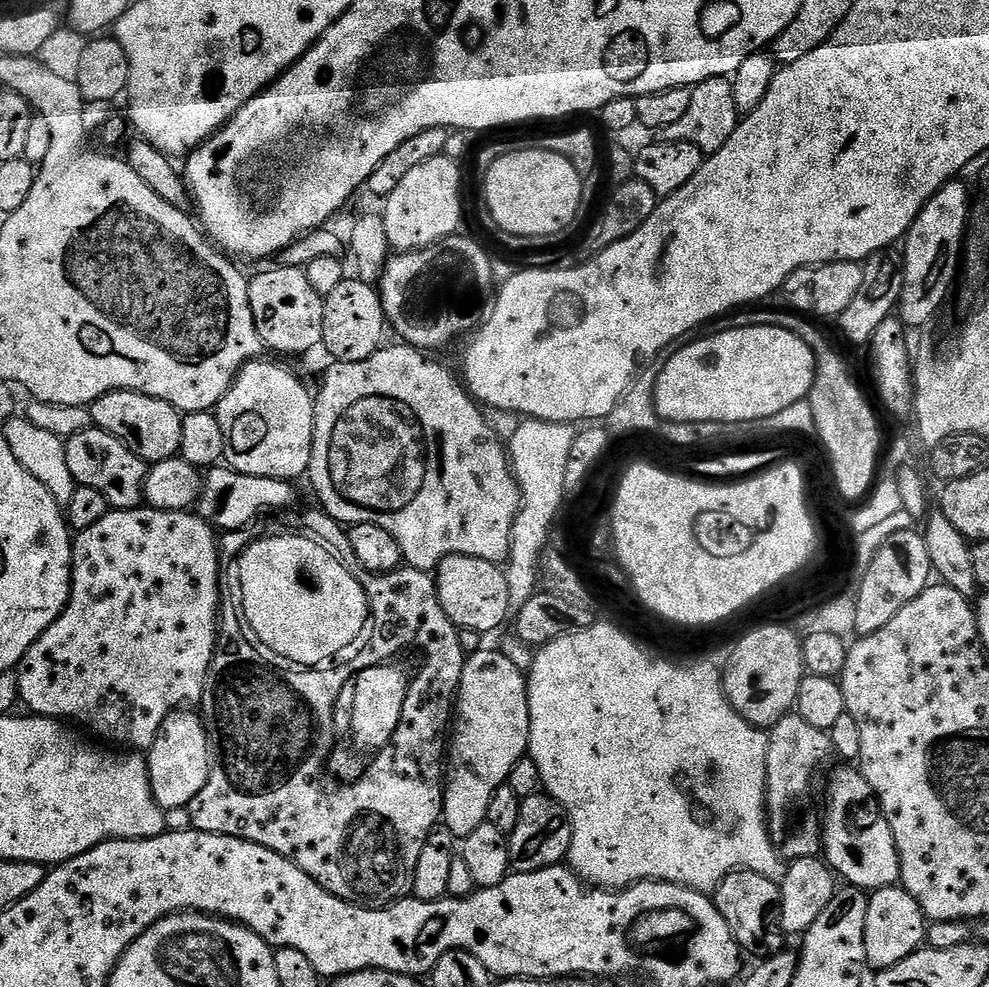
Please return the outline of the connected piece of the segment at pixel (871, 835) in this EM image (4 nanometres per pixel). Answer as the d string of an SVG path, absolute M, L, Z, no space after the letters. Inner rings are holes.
M840 766L840 767L844 767L844 768L834 769L832 772L832 777L830 777L828 780L828 812L826 808L826 815L823 817L823 820L822 820L822 827L824 829L824 839L822 841L823 859L826 861L828 867L831 868L832 871L836 873L837 877L839 877L841 881L847 882L853 888L862 888L865 890L875 890L877 888L890 888L890 887L899 885L900 884L900 859L898 858L898 850L896 849L896 843L894 842L894 834L890 830L890 822L886 822L886 818L884 817L883 812L881 812L880 810L880 798L879 796L877 796L876 791L874 791L872 787L870 786L870 782L866 782L866 778L864 777L864 775L861 774L859 767L856 767L856 766Z

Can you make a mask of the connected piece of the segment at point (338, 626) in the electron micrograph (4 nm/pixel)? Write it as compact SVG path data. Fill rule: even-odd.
M260 540L256 543L256 547L252 548L244 557L243 579L247 614L256 631L260 632L263 640L276 649L276 652L283 653L284 656L291 656L294 660L304 661L304 664L310 665L311 668L318 660L330 656L332 652L336 652L336 649L343 648L344 644L352 640L353 636L360 631L364 616L368 612L368 595L362 590L362 586L354 578L354 574L350 574L350 570L346 570L346 566L342 566L342 562L337 556L333 556L327 547L316 548L316 544L308 544L308 540L268 540L268 544L263 544Z

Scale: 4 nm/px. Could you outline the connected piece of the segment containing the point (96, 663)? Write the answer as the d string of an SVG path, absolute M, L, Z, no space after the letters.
M141 506L123 510L109 510L102 522L90 526L72 541L72 593L62 614L36 639L18 665L17 686L19 703L37 716L65 718L77 716L88 728L93 728L108 740L117 740L120 746L132 750L151 748L162 722L174 711L185 706L199 705L204 697L204 683L216 652L218 621L220 619L220 544L217 529L203 520L195 511L171 512Z

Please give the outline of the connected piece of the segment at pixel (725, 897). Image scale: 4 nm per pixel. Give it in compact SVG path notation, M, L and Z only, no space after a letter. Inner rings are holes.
M740 869L731 872L713 893L713 900L719 913L730 926L741 949L761 960L785 951L785 937L779 928L779 887L777 881L770 880L756 871Z

